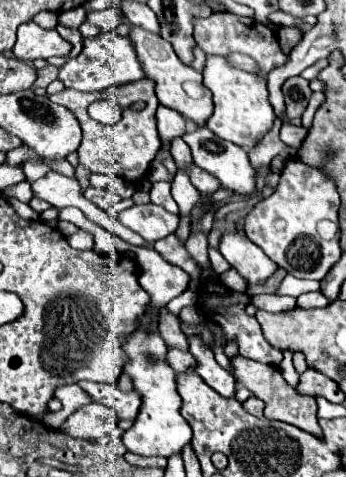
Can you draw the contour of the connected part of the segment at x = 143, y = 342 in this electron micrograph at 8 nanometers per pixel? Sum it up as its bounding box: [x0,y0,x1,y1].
[122,321,192,457]

